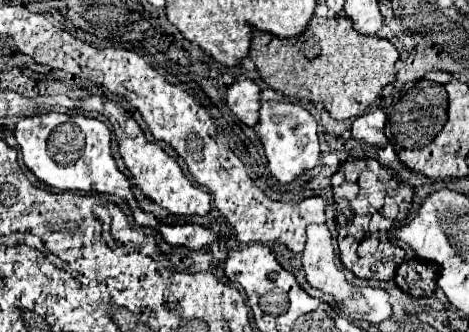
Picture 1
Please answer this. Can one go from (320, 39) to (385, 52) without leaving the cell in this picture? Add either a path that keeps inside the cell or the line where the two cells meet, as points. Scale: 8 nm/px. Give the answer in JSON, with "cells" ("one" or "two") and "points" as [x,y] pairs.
{"cells":"one","points":[[355,41]]}

